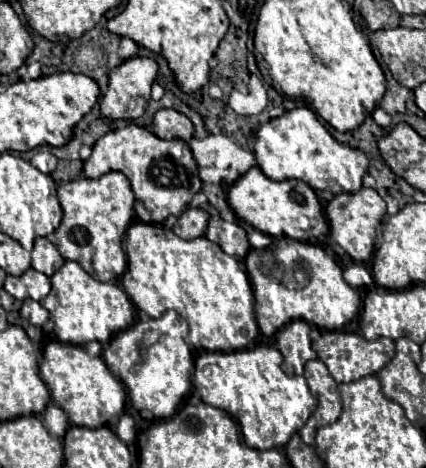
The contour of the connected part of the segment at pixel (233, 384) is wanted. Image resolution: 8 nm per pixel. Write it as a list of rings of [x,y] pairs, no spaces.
[[[272,346],[230,354],[203,351],[195,360],[194,370],[193,386],[202,400],[228,412],[238,422],[244,442],[250,448],[270,450],[284,446],[316,410],[316,398],[306,378],[286,376],[282,370],[282,354]]]

